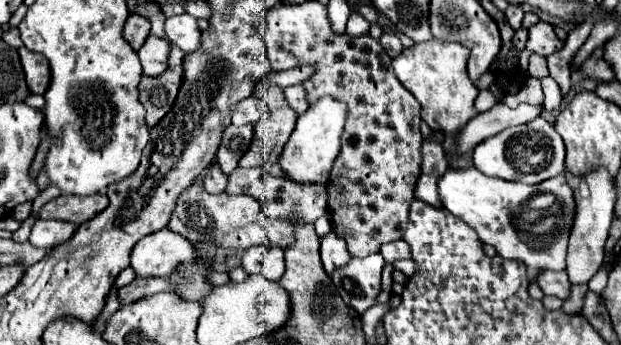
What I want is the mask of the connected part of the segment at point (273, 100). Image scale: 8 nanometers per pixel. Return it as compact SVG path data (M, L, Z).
M268 87L264 95L270 107L270 119L262 127L256 125L254 141L248 153L240 159L240 167L264 167L274 177L286 177L278 165L278 155L282 153L290 133L296 125L296 113L288 107L280 87Z

